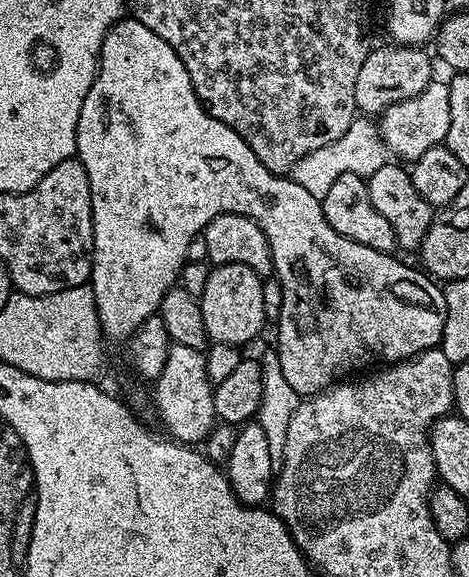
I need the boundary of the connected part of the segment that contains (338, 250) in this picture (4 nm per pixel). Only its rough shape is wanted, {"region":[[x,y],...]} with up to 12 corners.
{"region":[[105,34],[77,118],[102,335],[221,214],[281,286],[316,396],[440,347],[444,289],[329,226],[213,118],[173,46]]}

